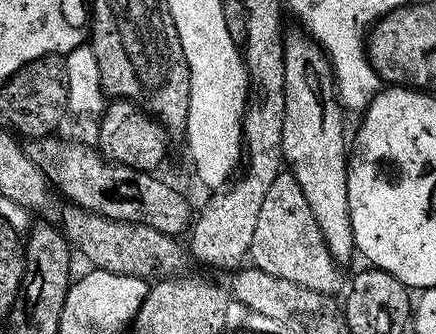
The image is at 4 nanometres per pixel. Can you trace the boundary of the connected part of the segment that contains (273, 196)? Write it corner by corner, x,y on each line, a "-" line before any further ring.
288,171
280,172
267,190
266,199
259,210
254,238
251,239
248,260
256,268
267,271
267,275
311,287
320,293
333,295
338,292
336,289
341,285
342,270
333,260
315,215
311,215
303,187
299,187
293,174

